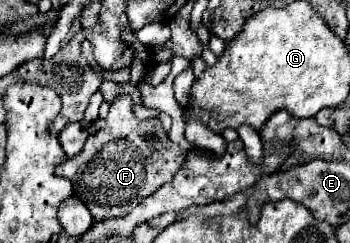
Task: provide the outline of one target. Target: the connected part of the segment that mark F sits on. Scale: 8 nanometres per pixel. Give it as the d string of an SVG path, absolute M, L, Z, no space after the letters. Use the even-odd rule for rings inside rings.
M119 94L111 104L109 116L91 122L83 152L63 162L57 174L71 180L73 194L83 200L95 220L107 220L129 214L153 190L167 184L183 168L185 158L187 150L169 140L157 118L139 120L133 114L133 98L129 94ZM143 132L155 132L163 140L161 148L147 146Z

